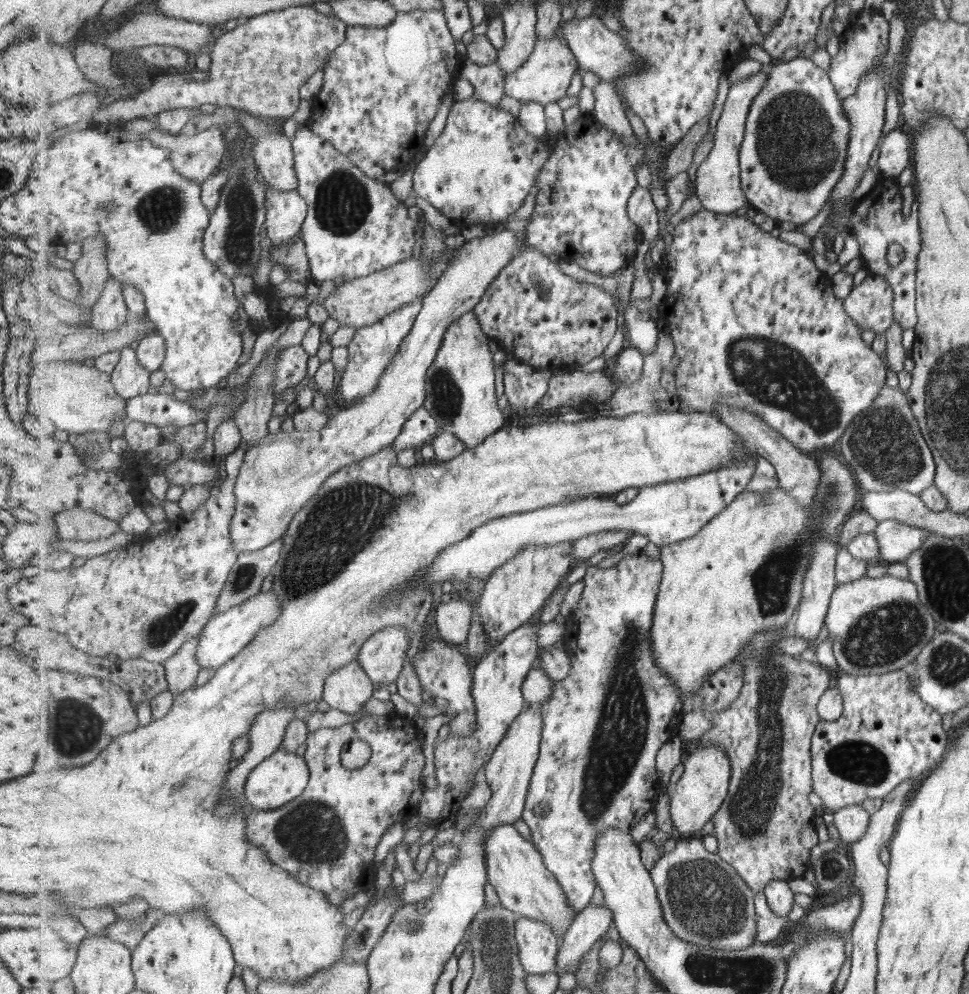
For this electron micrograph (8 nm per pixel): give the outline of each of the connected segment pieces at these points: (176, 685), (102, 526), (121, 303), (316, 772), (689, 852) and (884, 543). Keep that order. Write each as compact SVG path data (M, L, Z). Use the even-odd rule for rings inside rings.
M199 636L190 638L163 666L166 668L165 678L168 689L174 698L180 692L195 686L197 676L202 666L198 661L197 651L200 643Z
M71 508L64 515L54 517L57 534L63 540L101 540L109 538L121 530L118 522L109 522L94 510Z
M110 278L101 299L93 307L92 314L93 320L88 325L101 330L115 330L131 317L121 282Z
M368 715L357 723L310 733L304 754L310 768L310 782L305 793L278 810L251 809L246 818L248 839L265 850L271 863L290 872L301 884L324 892L335 906L353 898L354 894L374 888L377 848L381 839L396 822L405 820L403 816L409 814L417 782L421 786L425 768L421 733L419 728L405 726L401 720L393 722L389 715ZM359 739L369 744L372 758L361 768L347 768L341 761L342 753L353 740Z
M679 839L676 847L665 854L651 872L666 921L679 938L706 948L733 953L754 945L758 933L756 893L731 864L721 859L718 853L711 854L701 839Z
M890 518L878 523L875 534L881 547L881 561L888 565L894 562L903 562L923 544L928 531Z

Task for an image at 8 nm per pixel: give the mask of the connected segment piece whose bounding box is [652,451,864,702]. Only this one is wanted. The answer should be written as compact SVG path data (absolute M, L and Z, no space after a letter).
M834 451L822 455L819 468L820 484L811 510L804 510L804 506L781 486L768 497L762 497L757 491L745 490L699 534L662 547L664 577L652 628L654 655L660 669L674 678L683 702L685 695L697 694L713 673L740 656L756 634L795 623L816 538L830 536L833 542L839 543L841 528L859 509L860 496L864 492L858 485L854 470Z

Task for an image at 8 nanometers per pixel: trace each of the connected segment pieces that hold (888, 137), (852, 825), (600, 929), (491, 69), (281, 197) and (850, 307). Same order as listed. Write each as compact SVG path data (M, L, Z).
M895 128L885 134L878 158L879 175L898 176L909 164L909 138Z
M851 805L838 810L833 816L840 840L854 844L860 842L868 831L872 814L861 805Z
M604 903L599 905L589 905L584 908L571 923L571 926L564 934L562 941L559 944L559 953L556 962L557 969L565 968L565 966L575 965L581 962L584 954L589 952L597 941L603 940L607 935L607 931L614 923L613 911Z
M464 58L457 77L471 82L475 88L473 95L489 104L498 105L506 95L506 72L501 68L499 61L477 65Z
M265 177L260 181L267 186L266 216L267 237L272 246L289 246L302 232L302 225L308 217L308 202L298 189L292 191L274 191Z
M867 273L866 279L853 287L848 297L844 300L845 311L862 328L873 330L875 334L882 334L892 324L893 291L889 283L881 276Z

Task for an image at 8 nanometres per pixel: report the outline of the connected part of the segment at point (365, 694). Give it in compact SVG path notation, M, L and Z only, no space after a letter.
M359 658L337 669L326 680L324 700L330 709L338 709L345 714L355 715L372 700L377 684L361 666Z

